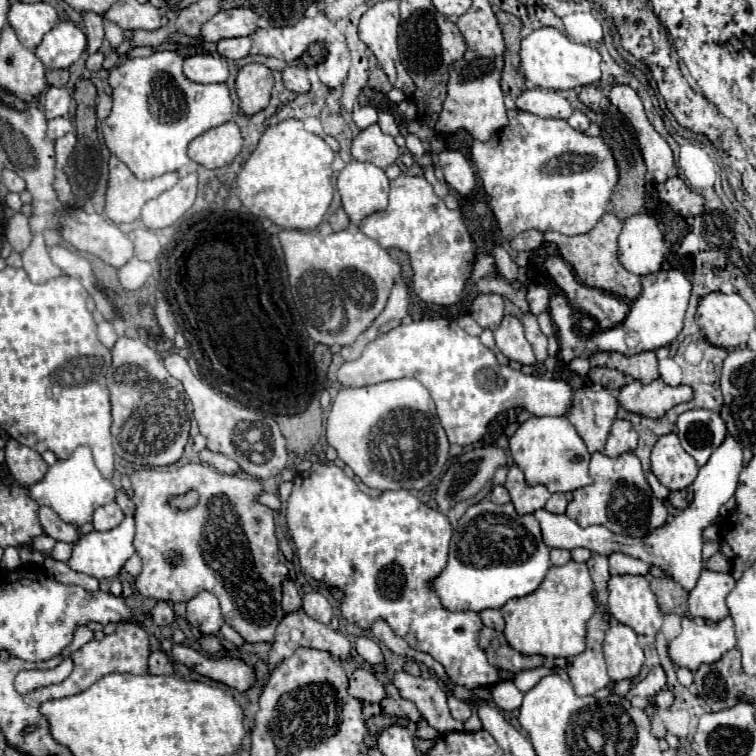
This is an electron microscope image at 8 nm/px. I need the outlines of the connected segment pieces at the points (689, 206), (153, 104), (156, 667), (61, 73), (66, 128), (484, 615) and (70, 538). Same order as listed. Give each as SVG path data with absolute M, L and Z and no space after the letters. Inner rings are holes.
M680 176L664 182L658 194L680 216L698 216L704 210L704 196L698 190L692 190Z
M154 52L152 56L146 56L146 58L128 58L124 60L122 64L114 66L110 70L110 76L108 76L108 84L112 88L112 112L110 116L102 122L102 134L104 134L104 142L108 146L108 150L118 156L138 178L154 178L154 176L160 176L160 174L166 174L166 172L172 172L172 170L182 170L190 164L190 158L186 154L188 150L188 144L200 136L204 130L210 130L214 126L220 126L228 120L232 120L232 110L234 110L234 104L232 104L232 98L230 98L230 90L226 84L200 84L200 82L192 82L190 78L186 78L184 70L182 70L182 62L184 58L178 54L178 52Z
M160 650L150 654L148 664L150 664L150 674L162 674L162 676L172 676L174 674L174 666L166 658L166 654L160 652Z
M46 70L46 80L50 86L66 86L70 78L68 70Z
M54 118L54 120L48 120L48 138L50 140L58 140L62 138L64 134L72 132L74 126L68 118Z
M482 610L480 612L480 618L482 618L484 626L494 628L494 630L504 630L504 626L506 626L504 616L502 616L500 610Z
M46 506L40 508L40 524L44 526L46 534L52 536L52 538L58 540L58 542L68 542L68 544L72 544L72 542L76 542L76 540L80 538L78 526L62 522L62 520L58 518L58 514L52 512L52 510L46 508Z

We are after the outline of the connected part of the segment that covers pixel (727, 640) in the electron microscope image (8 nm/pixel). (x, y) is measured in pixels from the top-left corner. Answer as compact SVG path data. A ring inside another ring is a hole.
M690 616L682 618L682 632L668 644L668 654L676 666L684 666L690 670L696 670L700 664L712 664L720 660L720 656L736 646L736 634L734 634L734 622L730 616L726 616L720 622L704 622Z

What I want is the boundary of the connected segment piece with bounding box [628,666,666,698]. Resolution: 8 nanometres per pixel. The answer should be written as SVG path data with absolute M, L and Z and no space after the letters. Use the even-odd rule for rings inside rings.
M656 666L656 668L652 668L648 672L648 676L644 680L634 684L634 688L628 692L628 698L632 698L632 696L646 698L646 694L654 694L654 692L662 690L664 686L666 686L666 674L664 674L664 670L660 666Z

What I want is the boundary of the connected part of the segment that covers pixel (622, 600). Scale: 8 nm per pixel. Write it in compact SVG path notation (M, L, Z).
M612 576L610 610L612 618L630 626L636 634L656 636L662 624L662 612L650 590L646 576Z

